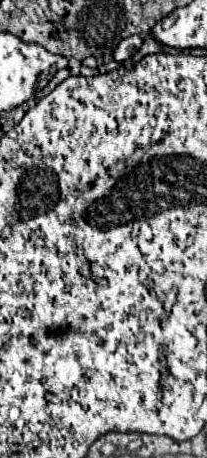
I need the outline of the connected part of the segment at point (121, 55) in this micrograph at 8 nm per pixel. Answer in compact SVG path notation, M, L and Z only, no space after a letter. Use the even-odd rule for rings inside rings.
M133 36L133 42L131 42L131 38L129 40L121 40L113 52L112 58L122 63L132 57L139 50L139 46L141 46L141 38L137 38L137 36Z

